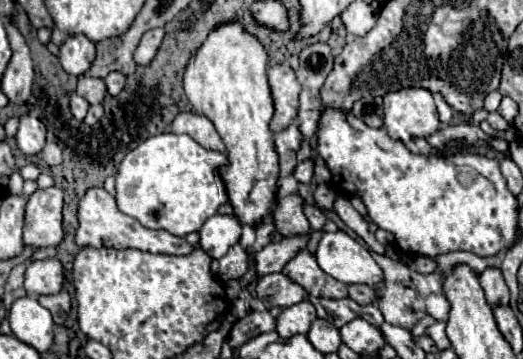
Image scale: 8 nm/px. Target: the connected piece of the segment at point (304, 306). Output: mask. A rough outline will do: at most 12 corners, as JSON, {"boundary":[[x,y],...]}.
{"boundary":[[310,301],[286,307],[276,319],[282,339],[306,335],[316,309]]}

